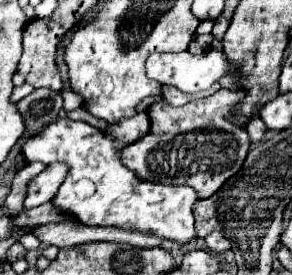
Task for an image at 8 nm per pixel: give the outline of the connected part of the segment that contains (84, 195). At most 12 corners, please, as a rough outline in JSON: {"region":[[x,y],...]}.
{"region":[[62,118],[26,162],[70,168],[54,204],[90,226],[194,240],[192,186],[142,182],[122,142]]}

